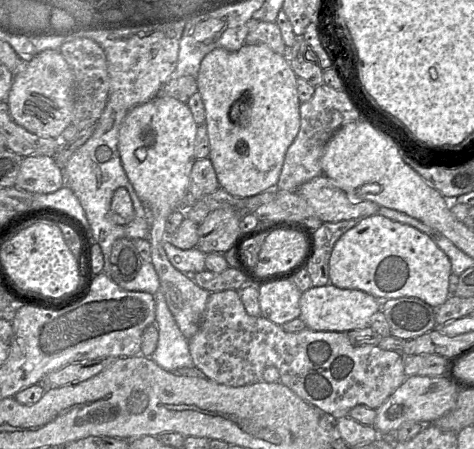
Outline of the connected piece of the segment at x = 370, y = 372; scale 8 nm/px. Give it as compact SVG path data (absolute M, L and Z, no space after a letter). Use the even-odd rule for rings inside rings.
M224 290L210 293L206 303L205 310L202 315L199 329L197 333L188 340L188 344L189 352L193 360L194 366L201 370L208 379L216 382L217 384L239 387L262 382L264 369L268 366L275 366L279 371L280 382L283 385L287 386L307 403L321 409L332 420L337 420L339 418L348 416L349 411L357 405L364 405L374 410L378 409L407 378L404 372L403 355L400 352L383 350L378 346L373 345L353 346L350 343L347 333L314 331L307 328L304 329L303 331L295 333L286 332L282 328L282 326L277 325L262 316L259 317L250 316L246 312L244 305L242 304L242 301L238 294L238 290Z

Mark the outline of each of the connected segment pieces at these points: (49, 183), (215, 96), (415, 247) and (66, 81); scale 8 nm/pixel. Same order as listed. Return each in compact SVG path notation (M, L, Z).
M30 155L23 157L16 188L30 193L52 193L65 185L63 169L55 157Z
M245 44L236 52L217 48L203 58L197 85L205 107L210 142L208 158L216 172L220 188L231 196L248 198L277 185L286 152L300 129L301 103L297 79L287 56L274 52L266 45Z
M379 214L362 218L335 243L329 261L330 284L366 292L380 301L415 297L432 308L449 297L451 263L425 233Z
M44 50L15 72L6 98L12 119L40 137L60 139L74 116L74 74L59 50Z

